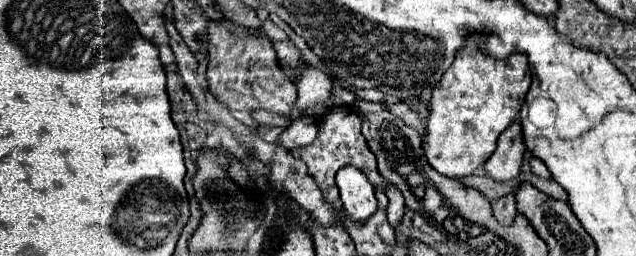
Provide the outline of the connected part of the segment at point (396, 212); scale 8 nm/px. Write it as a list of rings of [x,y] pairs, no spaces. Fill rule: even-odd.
[[[387,183],[385,195],[389,197],[387,219],[391,221],[393,227],[397,227],[397,225],[401,223],[401,217],[403,217],[403,211],[405,211],[405,199],[403,199],[403,195],[399,193],[399,187],[397,187],[397,185],[391,185],[391,183]]]

